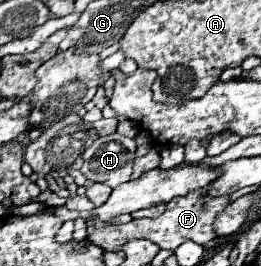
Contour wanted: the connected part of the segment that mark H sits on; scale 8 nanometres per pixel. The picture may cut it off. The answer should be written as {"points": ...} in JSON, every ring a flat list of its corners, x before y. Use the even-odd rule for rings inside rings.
{"points":[[114,132,108,138,96,138,82,154,82,174,92,182,104,182,110,188,130,180,136,142]]}

